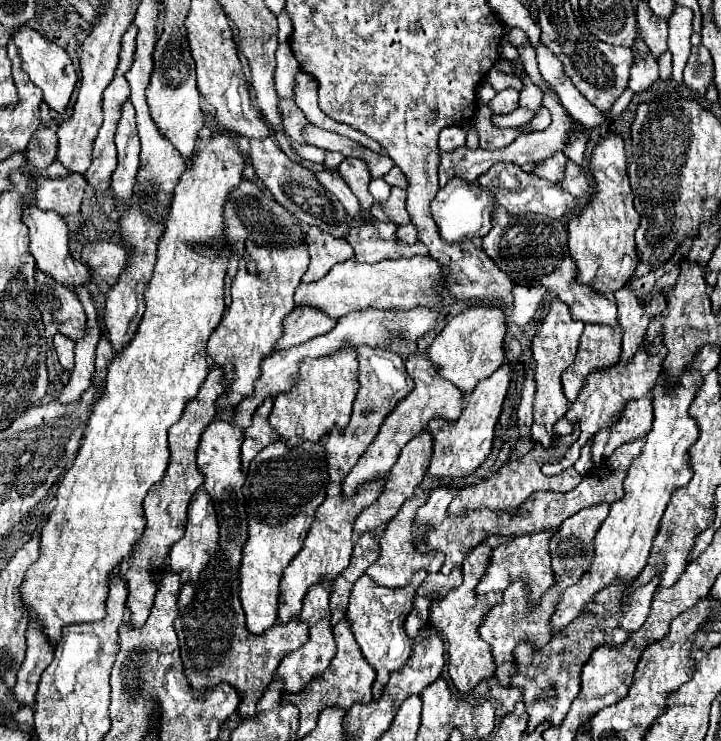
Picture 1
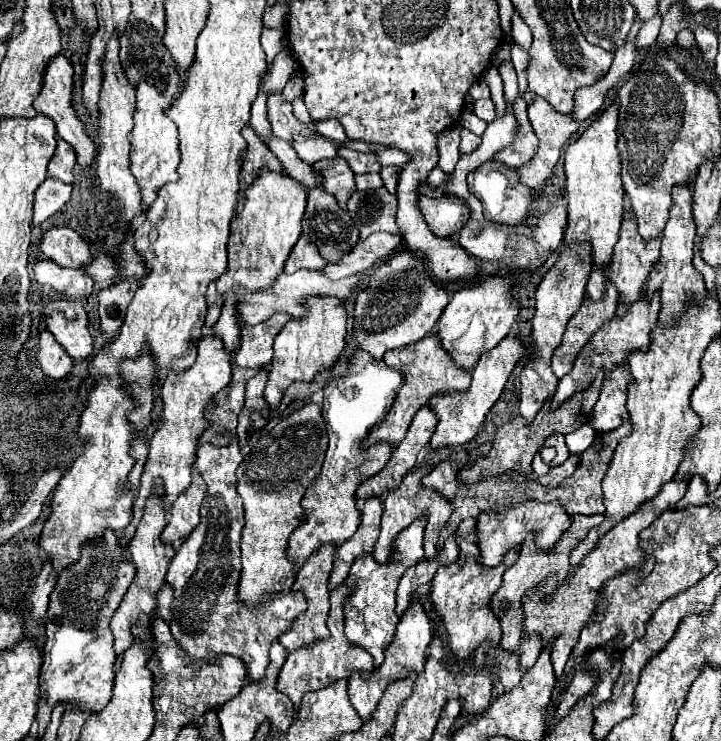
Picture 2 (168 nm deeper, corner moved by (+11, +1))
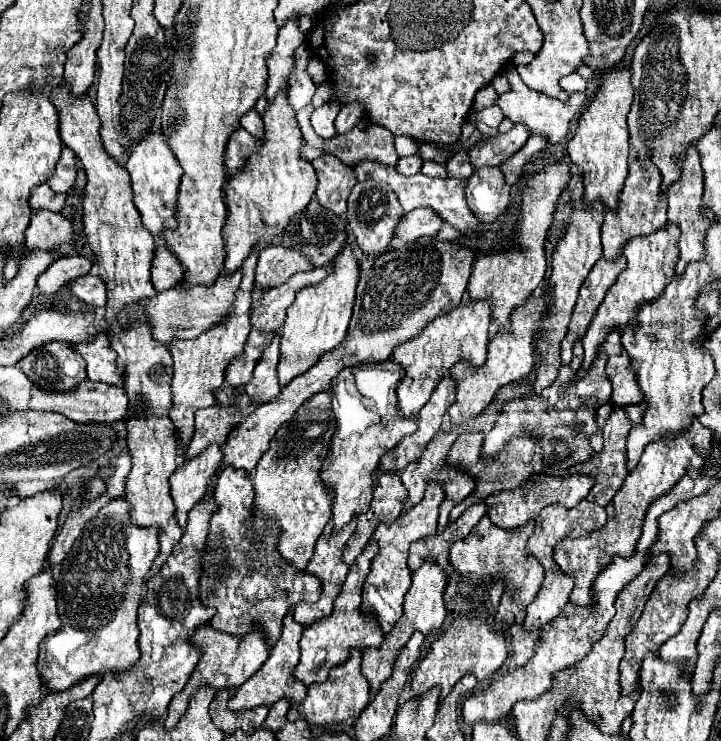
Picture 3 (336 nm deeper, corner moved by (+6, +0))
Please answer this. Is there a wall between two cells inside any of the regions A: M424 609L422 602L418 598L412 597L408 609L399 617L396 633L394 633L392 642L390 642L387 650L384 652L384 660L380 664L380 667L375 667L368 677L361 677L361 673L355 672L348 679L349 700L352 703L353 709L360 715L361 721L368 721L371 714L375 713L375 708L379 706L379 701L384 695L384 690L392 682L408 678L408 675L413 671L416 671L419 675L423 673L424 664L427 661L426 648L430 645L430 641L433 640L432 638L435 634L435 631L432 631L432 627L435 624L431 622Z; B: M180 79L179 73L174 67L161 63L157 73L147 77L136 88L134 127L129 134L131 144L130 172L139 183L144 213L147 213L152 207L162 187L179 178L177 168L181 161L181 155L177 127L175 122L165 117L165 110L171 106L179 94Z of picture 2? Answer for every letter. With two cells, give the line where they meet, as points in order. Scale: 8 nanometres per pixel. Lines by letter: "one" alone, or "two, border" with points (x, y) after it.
A: one
B: one

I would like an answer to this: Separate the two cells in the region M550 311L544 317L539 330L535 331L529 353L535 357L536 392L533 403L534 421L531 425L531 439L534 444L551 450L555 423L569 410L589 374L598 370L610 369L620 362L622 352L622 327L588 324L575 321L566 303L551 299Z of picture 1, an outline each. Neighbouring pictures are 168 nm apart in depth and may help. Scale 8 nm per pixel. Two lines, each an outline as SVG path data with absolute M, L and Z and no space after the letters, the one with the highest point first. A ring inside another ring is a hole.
M551 299L550 311L544 317L539 330L535 331L529 353L535 357L536 392L533 403L534 421L531 425L531 439L534 444L542 445L545 450L551 450L554 436L555 423L569 410L569 404L563 393L562 375L568 367L575 361L576 351L578 351L581 335L585 328L582 321L575 321L566 303L559 299Z
M585 325L575 361L562 375L563 393L568 404L577 399L589 374L615 367L620 362L621 352L622 327Z

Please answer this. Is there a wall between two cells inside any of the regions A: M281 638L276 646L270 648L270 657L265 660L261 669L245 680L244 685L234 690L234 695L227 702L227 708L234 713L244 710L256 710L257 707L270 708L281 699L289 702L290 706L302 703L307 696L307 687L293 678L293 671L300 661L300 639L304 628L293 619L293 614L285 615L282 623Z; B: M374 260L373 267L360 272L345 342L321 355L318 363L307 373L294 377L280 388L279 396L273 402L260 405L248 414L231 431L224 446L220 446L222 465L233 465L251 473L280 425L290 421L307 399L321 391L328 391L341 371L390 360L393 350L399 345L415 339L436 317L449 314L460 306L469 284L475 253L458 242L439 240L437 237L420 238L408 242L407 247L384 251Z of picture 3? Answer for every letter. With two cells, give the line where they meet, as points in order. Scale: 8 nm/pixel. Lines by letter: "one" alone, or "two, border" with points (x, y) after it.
A: one
B: one

